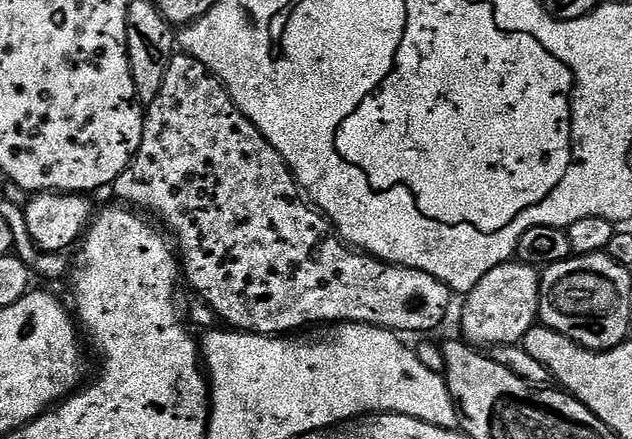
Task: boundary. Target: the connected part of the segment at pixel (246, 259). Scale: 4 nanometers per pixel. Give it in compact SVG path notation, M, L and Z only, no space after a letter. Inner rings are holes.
M184 51L173 56L167 67L167 75L163 79L163 87L159 91L159 95L153 101L148 102L143 139L139 151L133 157L132 165L123 171L123 175L115 178L111 186L111 193L117 196L114 198L118 202L128 203L134 210L144 211L146 214L152 215L168 230L179 250L184 280L186 282L189 280L190 287L197 292L194 294L199 295L200 300L208 303L209 308L217 313L218 318L222 322L226 321L224 324L230 330L242 333L289 335L292 334L289 333L292 329L301 329L304 325L317 325L320 321L329 321L328 323L377 325L380 329L388 329L398 335L406 335L405 333L429 335L432 329L437 329L444 323L449 313L453 292L442 281L435 279L433 275L402 265L392 265L377 257L354 251L346 245L337 236L328 217L303 196L301 188L297 185L297 180L293 178L293 173L279 155L279 151L275 151L275 147L271 147L271 143L267 143L267 139L263 139L259 130L242 115L239 107L235 107L235 103L229 98L229 92L226 91L218 77L213 76L206 65L199 63L199 59L189 56Z

